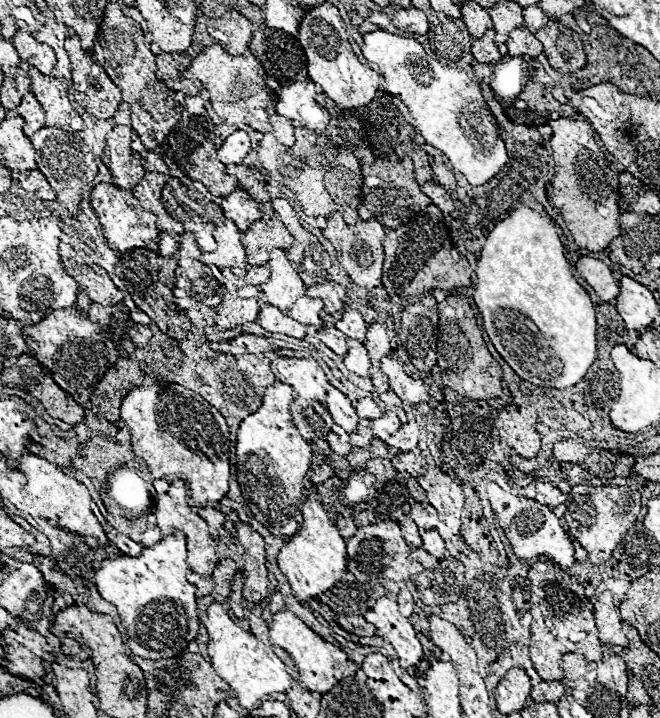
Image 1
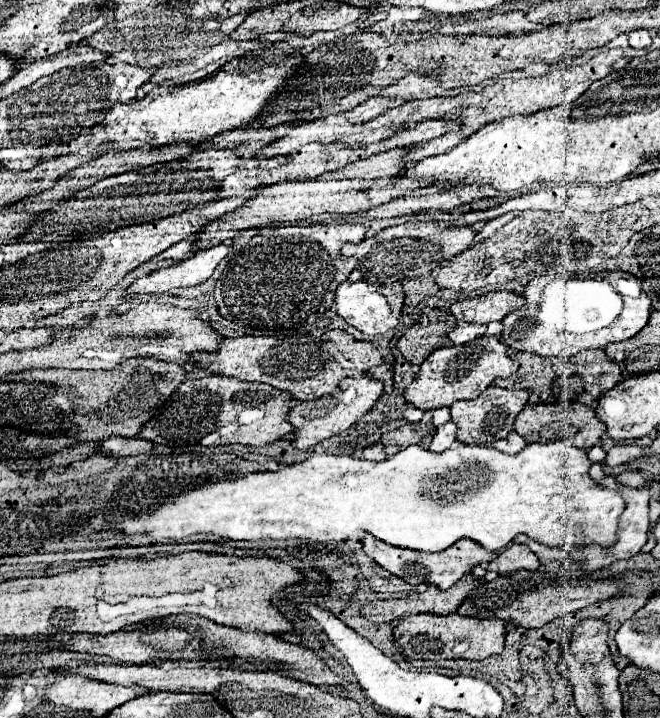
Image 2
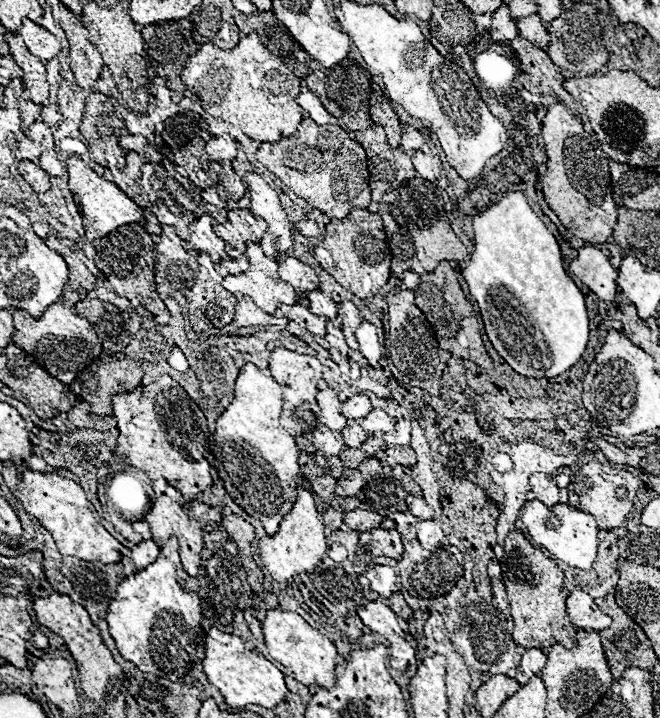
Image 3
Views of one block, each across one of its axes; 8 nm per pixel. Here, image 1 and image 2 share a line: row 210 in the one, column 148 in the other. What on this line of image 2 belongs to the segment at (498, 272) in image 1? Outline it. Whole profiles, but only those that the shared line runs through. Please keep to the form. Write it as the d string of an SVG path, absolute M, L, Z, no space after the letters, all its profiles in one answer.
M456 442L452 448L448 448L442 454L430 452L430 450L422 450L420 446L408 446L406 450L394 454L388 460L382 462L370 462L370 460L360 460L360 458L352 458L352 456L334 456L334 454L312 454L310 458L298 462L298 464L288 464L282 466L276 472L252 472L246 474L242 478L234 478L234 480L204 480L202 484L196 484L192 488L186 488L184 492L180 492L174 500L168 500L164 504L160 504L154 512L146 512L146 514L138 514L138 516L126 516L122 518L112 530L102 530L98 534L100 540L106 540L110 534L148 534L152 544L176 544L182 542L186 536L192 534L214 534L222 540L252 540L252 542L260 542L260 540L292 540L292 538L302 538L302 540L312 540L312 542L344 542L350 538L360 540L360 530L372 534L374 538L390 544L390 546L398 546L398 548L410 548L410 550L420 550L420 552L442 552L446 548L450 548L454 542L462 540L462 538L470 538L474 542L478 542L480 546L484 546L486 550L498 552L502 548L506 548L516 534L526 534L528 538L532 538L534 542L546 544L546 546L558 546L558 548L566 548L570 550L572 546L588 546L588 544L598 544L602 548L612 548L618 540L618 516L624 512L626 502L620 496L620 492L616 490L608 490L602 488L598 482L594 482L588 474L592 462L586 456L586 450L578 450L574 448L570 442L548 442L548 444L528 444L522 452L510 456L510 454L502 454L494 448L486 448L486 446L470 446L470 444L462 444Z

